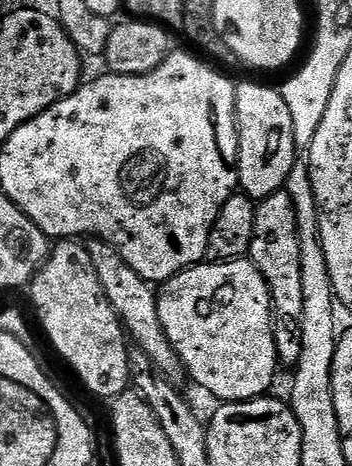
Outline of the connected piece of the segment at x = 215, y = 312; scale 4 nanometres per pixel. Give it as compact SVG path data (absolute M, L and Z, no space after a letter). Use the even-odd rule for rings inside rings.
M248 258L228 261L202 261L169 279L160 288L157 304L159 321L169 343L177 351L184 370L217 401L241 403L245 399L259 399L277 375L277 339L273 336L275 304L265 279Z

